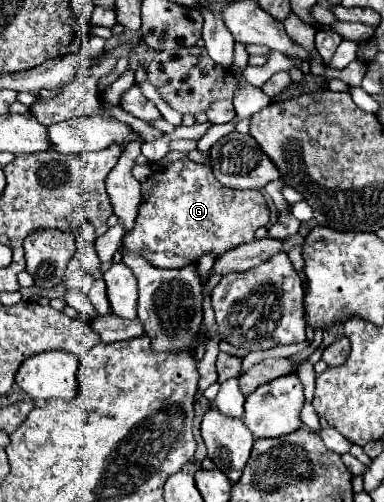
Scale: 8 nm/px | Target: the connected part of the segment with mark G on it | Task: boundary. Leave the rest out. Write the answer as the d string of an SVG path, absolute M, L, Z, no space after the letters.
M178 159L166 165L164 171L156 179L158 179L158 185L142 201L138 209L134 229L128 235L124 235L124 241L122 241L122 249L142 253L142 257L150 261L154 267L160 267L160 269L186 267L186 265L198 263L198 259L210 251L218 257L226 253L228 249L234 249L246 241L252 241L256 229L262 225L268 225L270 211L268 211L262 191L222 187L222 183L218 183L218 179L214 177L208 165L200 165L190 159Z

